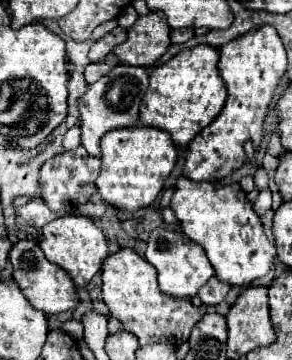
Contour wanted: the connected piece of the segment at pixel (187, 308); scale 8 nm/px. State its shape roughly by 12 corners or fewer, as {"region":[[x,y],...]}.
{"region":[[134,248],[102,262],[102,300],[140,344],[188,340],[200,308],[160,292]]}

